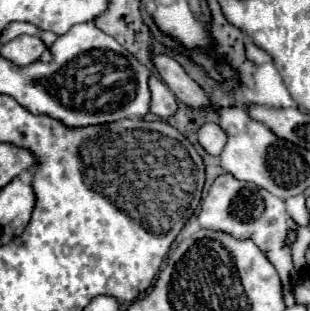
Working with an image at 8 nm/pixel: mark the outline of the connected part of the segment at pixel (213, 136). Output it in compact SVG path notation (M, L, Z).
M206 122L198 130L198 142L208 154L218 156L226 144L226 132L216 122Z

